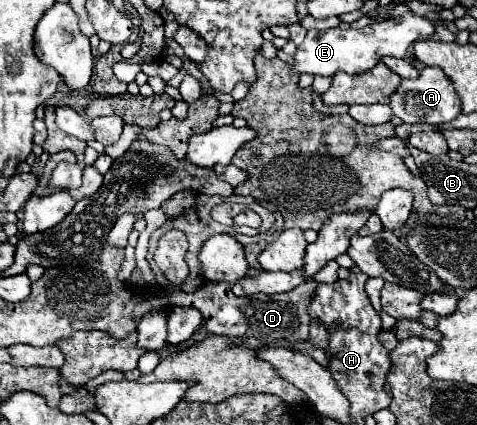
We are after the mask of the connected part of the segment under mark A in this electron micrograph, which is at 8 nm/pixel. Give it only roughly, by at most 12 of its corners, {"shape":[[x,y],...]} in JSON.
{"shape":[[423,68],[391,96],[407,124],[441,124],[461,114],[443,70]]}

